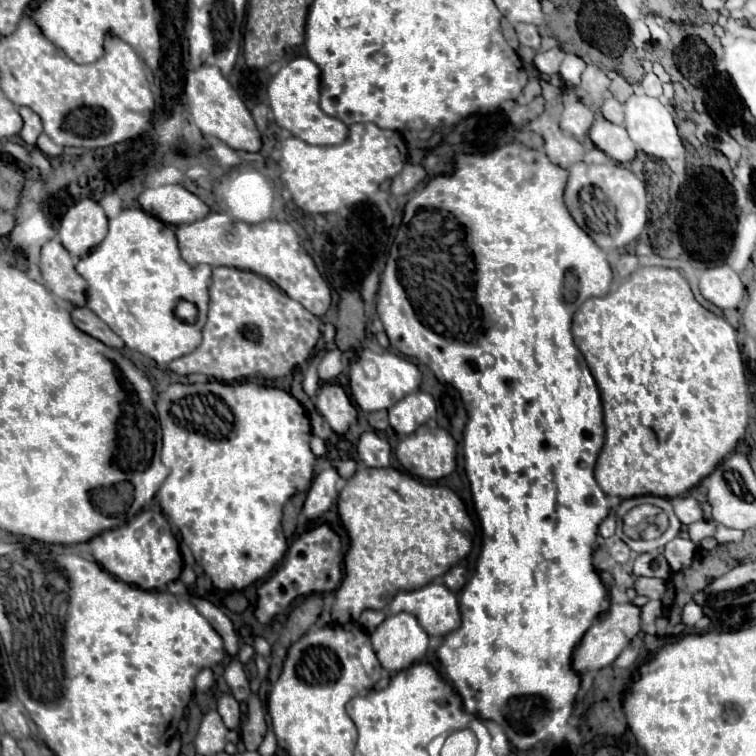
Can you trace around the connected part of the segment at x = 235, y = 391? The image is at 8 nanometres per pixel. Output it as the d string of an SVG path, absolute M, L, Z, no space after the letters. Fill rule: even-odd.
M205 382L205 384L171 384L167 388L167 392L157 394L157 412L159 412L161 430L163 430L161 462L169 468L169 476L165 478L165 482L161 484L161 488L157 492L157 500L163 508L163 514L167 516L167 520L173 522L179 528L183 542L191 548L191 552L195 556L195 562L211 578L213 588L223 590L223 592L243 590L249 584L253 584L253 582L265 578L267 574L271 574L287 552L287 540L285 540L283 528L281 528L281 516L283 516L281 510L291 496L295 496L301 490L309 490L309 486L313 482L315 464L317 464L317 458L309 448L311 426L309 426L309 418L307 418L307 412L303 410L303 406L293 396L289 396L287 392L283 392L279 388L257 386L257 384L251 384L251 382L235 384L235 386L229 386L229 384L223 384L223 382Z

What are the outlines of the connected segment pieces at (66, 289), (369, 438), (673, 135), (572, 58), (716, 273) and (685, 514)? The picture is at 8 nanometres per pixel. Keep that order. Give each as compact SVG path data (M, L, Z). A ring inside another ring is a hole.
M51 240L41 250L41 274L45 278L45 286L63 302L73 308L87 304L87 282L77 274L71 254L63 250L63 244Z
M363 432L357 442L357 454L369 468L383 468L389 466L391 446L381 440L375 432Z
M661 102L625 104L629 138L651 158L671 160L685 154L671 112Z
M567 54L565 60L561 62L561 68L559 68L559 74L563 78L563 84L579 84L579 76L585 70L585 66L587 64L579 56Z
M727 264L707 268L699 278L699 290L705 300L723 310L737 308L745 296L745 286L739 274L733 272Z
M677 496L677 498L671 500L671 504L673 504L675 514L677 514L677 518L679 518L681 524L689 526L689 524L701 520L703 512L701 512L699 502L693 496Z

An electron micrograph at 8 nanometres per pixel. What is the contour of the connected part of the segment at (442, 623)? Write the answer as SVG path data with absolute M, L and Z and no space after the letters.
M431 582L411 592L399 592L389 610L393 614L413 614L429 636L447 636L461 626L461 614L455 594L441 582Z

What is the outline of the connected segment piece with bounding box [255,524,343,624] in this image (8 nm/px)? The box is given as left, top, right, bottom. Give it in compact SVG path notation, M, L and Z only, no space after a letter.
M321 524L315 530L299 536L285 558L285 562L275 570L275 574L259 588L259 600L255 616L259 622L267 624L277 614L281 614L297 596L305 596L311 592L331 592L341 582L343 558L341 558L341 538L331 530L331 526Z

